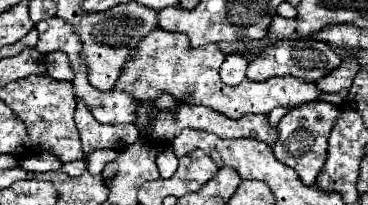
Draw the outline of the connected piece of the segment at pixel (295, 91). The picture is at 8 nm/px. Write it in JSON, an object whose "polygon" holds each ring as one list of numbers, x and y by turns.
{"polygon":[[155,29,139,43,137,49,133,49,133,59,125,65,121,77,115,83,115,89,131,93,137,101,153,101,153,97,159,93,169,93,181,103,205,105,231,119,239,119,249,113,267,115,275,107,299,107,303,103,317,101,321,93,315,83,299,81,295,77,273,77,263,83,247,79,237,87,229,87,219,79,219,67,223,61,225,53,215,43,191,47,189,39,181,33,177,35]]}

